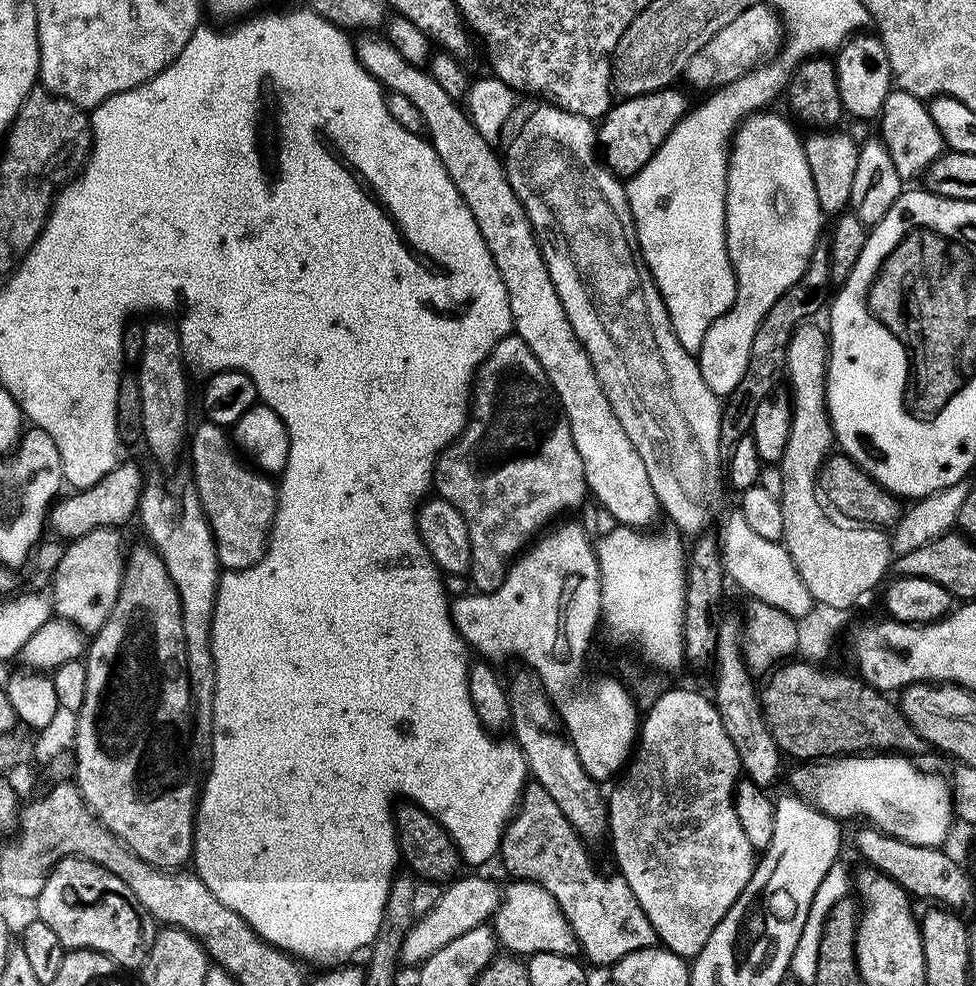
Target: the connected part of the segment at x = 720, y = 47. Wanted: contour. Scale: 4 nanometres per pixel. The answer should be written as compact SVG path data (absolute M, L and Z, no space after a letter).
M758 2L747 7L726 26L722 26L721 30L702 46L702 50L690 58L686 70L682 73L685 83L687 80L694 87L708 88L707 90L728 84L777 55L783 41L784 26L781 17L771 5Z

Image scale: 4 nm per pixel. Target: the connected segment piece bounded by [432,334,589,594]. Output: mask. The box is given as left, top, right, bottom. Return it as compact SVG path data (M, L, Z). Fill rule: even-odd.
M515 334L503 336L494 346L494 350L490 350L490 354L480 364L480 369L476 371L476 378L472 381L470 419L464 431L440 453L440 457L436 460L436 468L432 472L432 483L435 491L440 491L437 492L439 499L453 504L466 522L466 530L470 534L470 566L468 572L470 577L472 576L473 586L476 587L473 589L480 594L498 591L513 560L525 548L529 547L549 525L559 521L563 517L560 516L563 512L574 511L583 502L584 496L586 500L589 495L586 474L582 470L582 457L578 454L578 446L574 446L574 434L570 434L570 422L564 417L564 411L560 408L560 401L557 400L556 393L552 391L550 382L538 362L538 358L534 358L530 346L526 346L526 342L522 342L520 336Z

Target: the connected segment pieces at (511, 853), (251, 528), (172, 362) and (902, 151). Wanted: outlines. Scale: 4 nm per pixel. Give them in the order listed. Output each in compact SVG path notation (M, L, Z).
M532 782L525 787L519 807L504 829L498 856L504 859L504 868L513 872L513 877L542 885L556 899L589 965L611 966L632 951L655 945L656 931L625 880L616 878L613 884L607 884L600 877L587 847L566 814L558 810L558 802L540 784Z
M201 421L193 432L191 429L188 448L194 476L192 484L215 538L220 565L225 571L232 571L249 568L261 560L276 514L278 488L271 477L240 462L231 437L225 432L219 424Z
M152 318L147 325L143 325L144 345L140 351L138 367L140 372L135 373L138 386L141 388L142 402L142 426L144 427L143 443L148 443L148 448L152 451L153 456L161 460L162 463L168 464L175 458L180 450L180 446L186 440L186 428L184 426L188 422L188 376L184 373L186 369L186 361L184 352L180 349L180 333L175 327L172 328L167 324L167 319Z
M894 88L887 95L883 110L878 117L879 124L880 139L890 150L890 158L894 161L894 168L903 181L908 182L908 179L914 177L917 179L924 171L927 171L929 165L937 157L943 155L946 145L941 138L941 131L938 130L938 126L935 126L934 120L929 114L927 103L908 91Z

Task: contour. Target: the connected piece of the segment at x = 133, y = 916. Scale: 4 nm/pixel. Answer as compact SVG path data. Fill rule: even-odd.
M80 856L59 860L45 876L34 907L35 915L54 930L65 950L85 948L101 952L121 969L139 969L143 965L154 935L152 916L140 905L138 898L134 898L130 886L101 864Z

